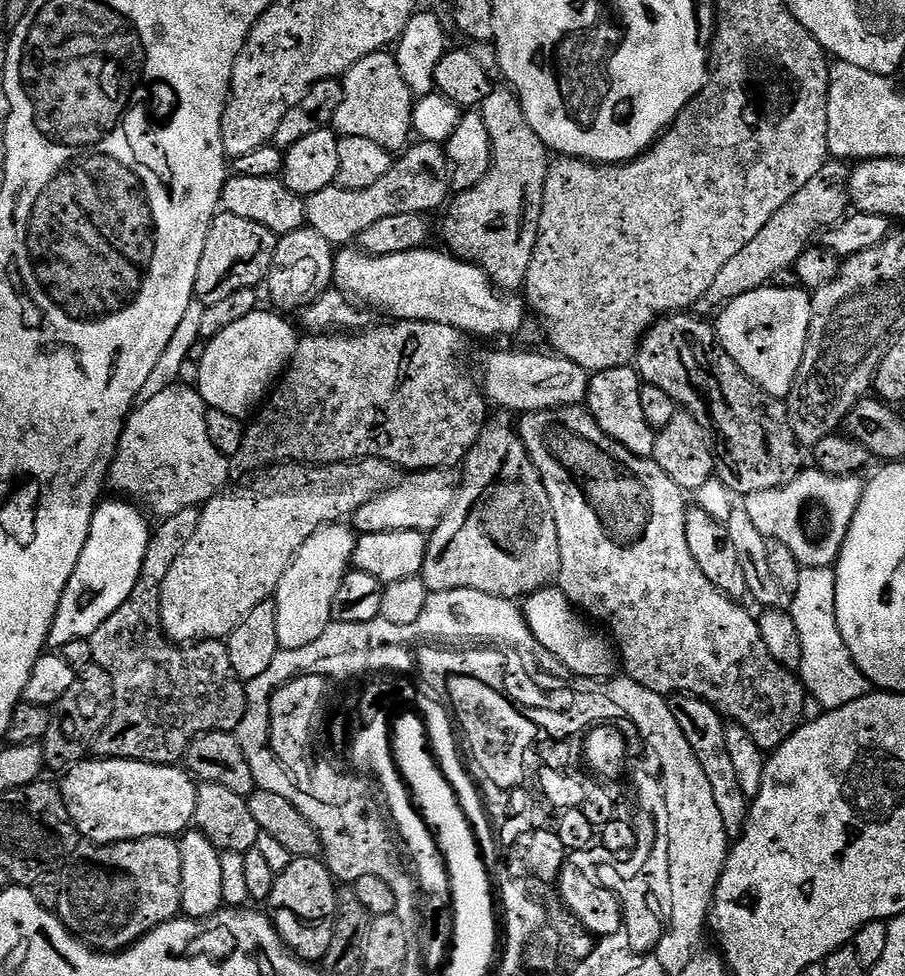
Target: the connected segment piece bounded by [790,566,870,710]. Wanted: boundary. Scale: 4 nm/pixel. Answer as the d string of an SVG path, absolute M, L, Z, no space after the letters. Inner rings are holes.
M801 567L798 574L798 590L791 593L790 613L796 626L798 626L799 637L802 640L802 660L798 669L798 675L804 681L807 695L819 702L821 709L831 710L841 708L858 698L868 695L870 681L862 670L854 662L846 642L842 638L842 630L838 630L838 614L836 613L836 569L826 568L805 568Z

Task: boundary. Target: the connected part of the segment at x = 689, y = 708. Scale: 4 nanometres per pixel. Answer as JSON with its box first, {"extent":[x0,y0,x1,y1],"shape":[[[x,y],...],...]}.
{"extent":[668,694,750,842],"shape":[[[676,694],[668,700],[670,710],[682,730],[686,734],[686,742],[690,742],[690,750],[696,752],[698,762],[710,782],[714,803],[718,806],[718,813],[722,816],[729,841],[735,842],[744,835],[744,827],[748,821],[750,800],[742,792],[737,771],[734,770],[733,759],[727,750],[727,727],[725,717],[717,712],[714,705],[709,704],[700,696],[686,696]]]}

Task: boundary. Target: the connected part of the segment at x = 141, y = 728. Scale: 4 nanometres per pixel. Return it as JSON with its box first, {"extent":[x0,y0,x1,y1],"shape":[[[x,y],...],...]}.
{"extent":[90,507,247,766],"shape":[[[199,507],[178,510],[178,514],[165,516],[159,521],[160,529],[157,532],[155,529],[148,537],[146,558],[142,562],[142,570],[140,571],[138,582],[134,586],[134,590],[130,590],[130,598],[126,602],[122,602],[122,606],[118,606],[118,610],[114,610],[114,614],[110,614],[110,618],[106,618],[106,622],[102,622],[102,626],[98,626],[96,633],[90,637],[92,641],[92,659],[98,667],[106,670],[106,674],[112,676],[112,695],[115,700],[112,705],[112,717],[109,718],[106,727],[101,730],[100,737],[96,739],[94,745],[94,752],[97,757],[109,760],[141,760],[147,764],[170,764],[176,766],[187,757],[188,747],[192,745],[192,741],[197,740],[198,737],[206,732],[235,733],[246,714],[247,694],[245,692],[245,681],[240,680],[238,674],[234,674],[234,666],[230,666],[227,643],[224,640],[202,640],[199,644],[177,646],[169,641],[160,626],[160,591],[162,590],[162,582],[166,582],[166,574],[170,574],[170,566],[174,566],[174,558],[178,558],[178,554],[182,554],[182,546],[186,546],[186,542],[190,542],[190,534],[194,534],[194,530],[198,530],[199,521]]]}

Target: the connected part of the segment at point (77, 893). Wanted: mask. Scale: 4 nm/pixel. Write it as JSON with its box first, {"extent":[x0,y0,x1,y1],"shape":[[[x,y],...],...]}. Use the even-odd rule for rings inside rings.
{"extent":[56,836,182,954],"shape":[[[147,836],[141,840],[127,840],[117,844],[105,844],[103,846],[91,842],[81,843],[76,853],[67,861],[66,869],[62,876],[64,889],[58,898],[56,912],[60,920],[66,925],[68,931],[77,940],[83,940],[90,948],[95,948],[97,952],[111,954],[123,952],[125,948],[131,948],[136,941],[141,940],[147,932],[153,932],[158,926],[162,926],[167,920],[175,920],[181,915],[180,903],[182,902],[182,854],[179,843],[171,836]]]}

